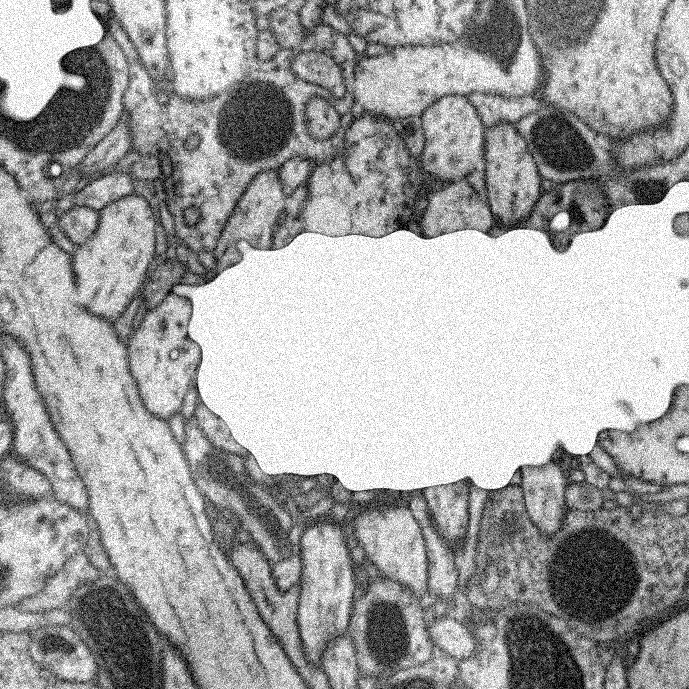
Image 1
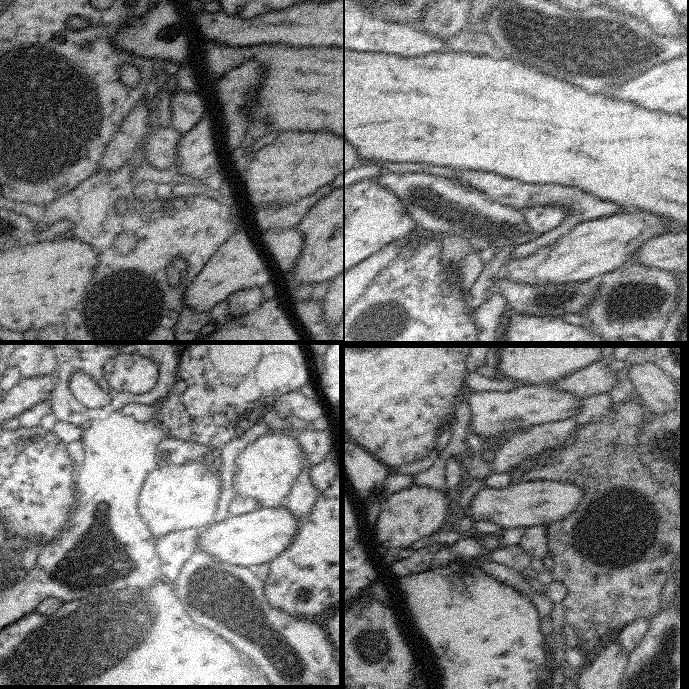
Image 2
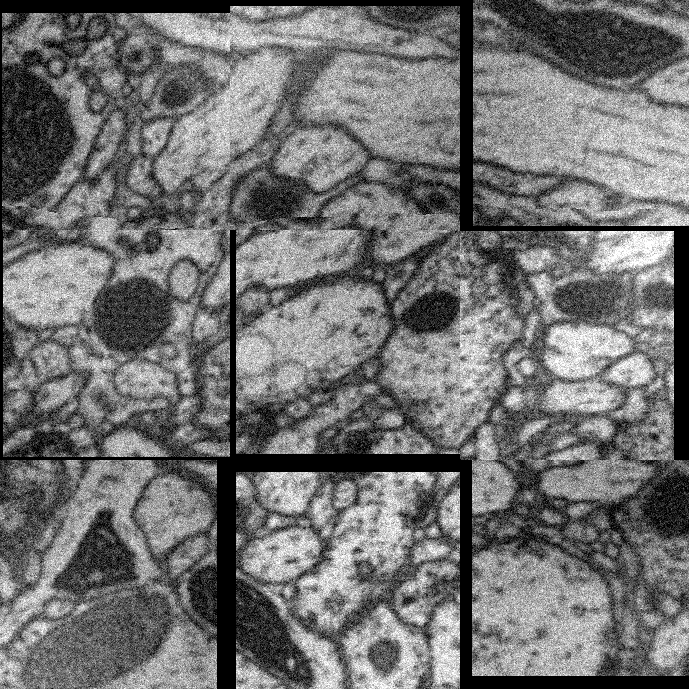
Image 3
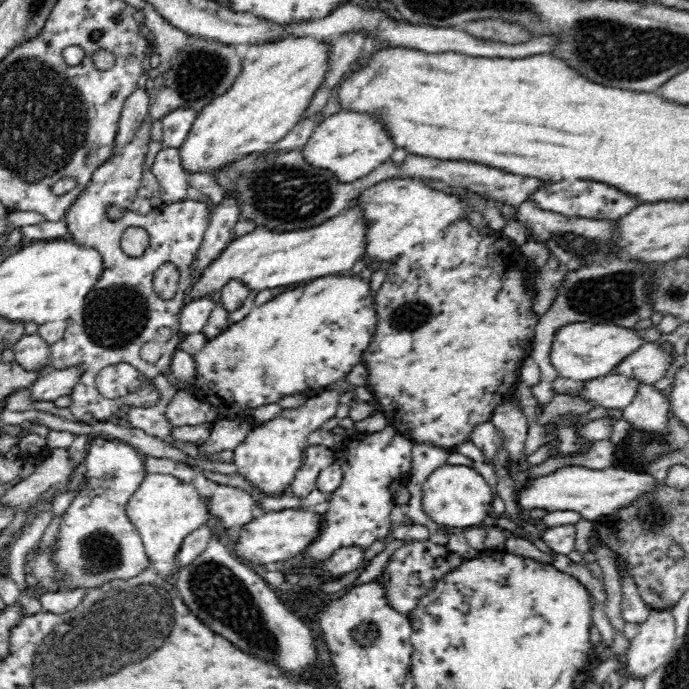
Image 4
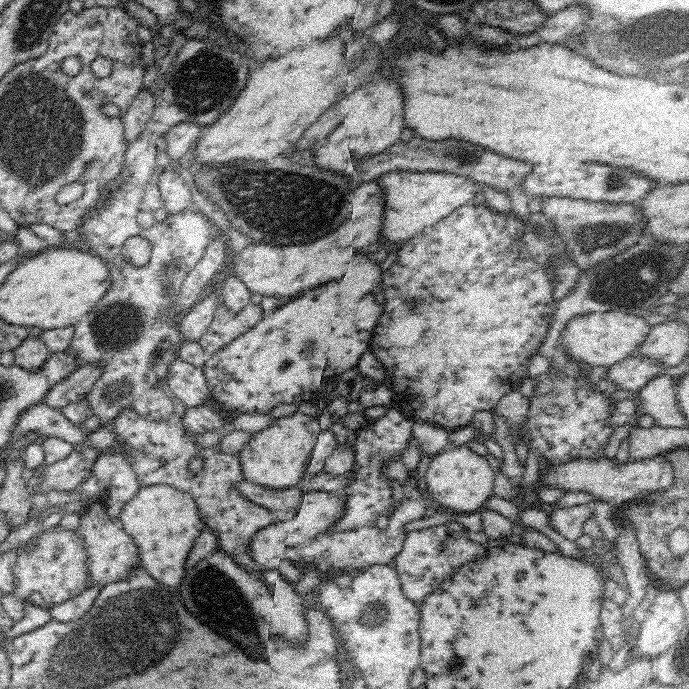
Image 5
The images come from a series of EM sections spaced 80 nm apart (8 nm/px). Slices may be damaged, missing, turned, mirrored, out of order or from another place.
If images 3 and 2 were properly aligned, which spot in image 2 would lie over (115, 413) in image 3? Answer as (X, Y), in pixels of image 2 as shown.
(103, 406)

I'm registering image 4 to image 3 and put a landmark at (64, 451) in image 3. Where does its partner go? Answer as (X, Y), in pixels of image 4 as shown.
(44, 453)

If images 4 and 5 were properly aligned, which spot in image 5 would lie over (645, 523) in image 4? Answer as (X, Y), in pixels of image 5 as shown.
(646, 511)

